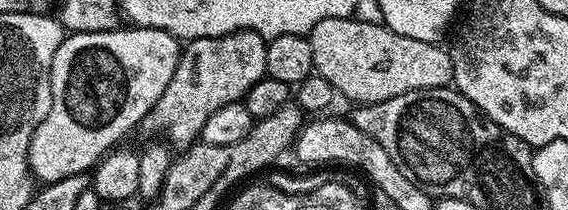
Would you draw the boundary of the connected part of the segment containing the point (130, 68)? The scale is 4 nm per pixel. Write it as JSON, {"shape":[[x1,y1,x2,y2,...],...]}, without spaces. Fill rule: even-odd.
{"shape":[[118,26,109,32,74,32,61,41,49,67,51,110,39,122,29,143,27,163,34,181,54,184,63,178,88,173,133,127,140,125,149,111,159,102,167,82,181,61,183,44,167,30]]}

